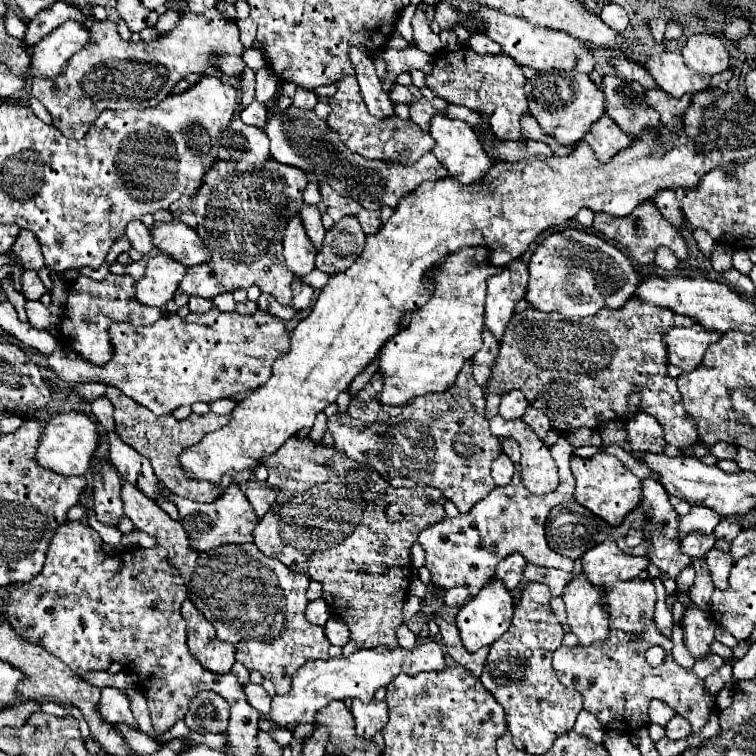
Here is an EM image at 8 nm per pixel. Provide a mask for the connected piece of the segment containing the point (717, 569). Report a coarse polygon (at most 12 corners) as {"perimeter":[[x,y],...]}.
{"perimeter":[[711,549],[707,565],[715,587],[727,587],[733,559]]}

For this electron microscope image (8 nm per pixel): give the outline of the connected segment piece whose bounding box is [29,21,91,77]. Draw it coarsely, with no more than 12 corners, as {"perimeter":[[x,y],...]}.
{"perimeter":[[65,21],[33,47],[29,77],[55,77],[91,31]]}

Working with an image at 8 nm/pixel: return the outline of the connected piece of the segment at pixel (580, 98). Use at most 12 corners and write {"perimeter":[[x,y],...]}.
{"perimeter":[[539,71],[529,109],[561,145],[605,113],[589,75]]}

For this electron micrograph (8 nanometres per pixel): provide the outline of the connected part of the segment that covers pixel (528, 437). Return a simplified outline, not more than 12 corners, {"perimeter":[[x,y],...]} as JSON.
{"perimeter":[[491,419],[521,449],[521,479],[535,495],[557,489],[557,465],[523,419]]}

